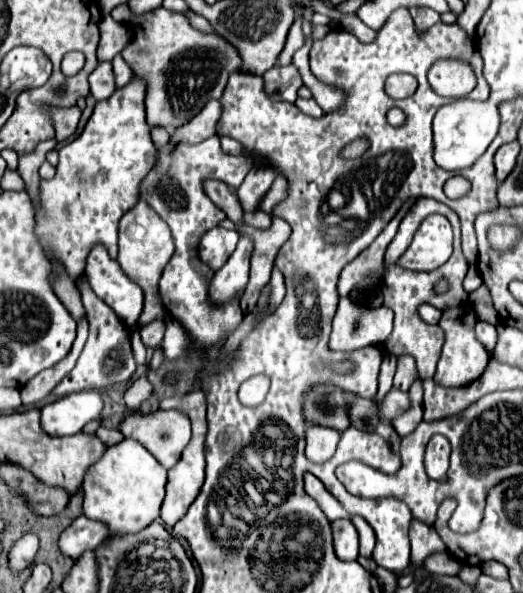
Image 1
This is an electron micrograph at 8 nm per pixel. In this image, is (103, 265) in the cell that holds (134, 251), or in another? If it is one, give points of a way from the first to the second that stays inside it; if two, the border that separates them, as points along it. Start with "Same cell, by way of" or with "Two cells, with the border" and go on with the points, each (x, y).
Two cells, with the border (117, 259), (117, 261), (120, 263), (121, 269), (144, 291), (144, 309), (142, 310), (142, 314), (140, 314), (140, 318), (138, 318), (138, 326)

